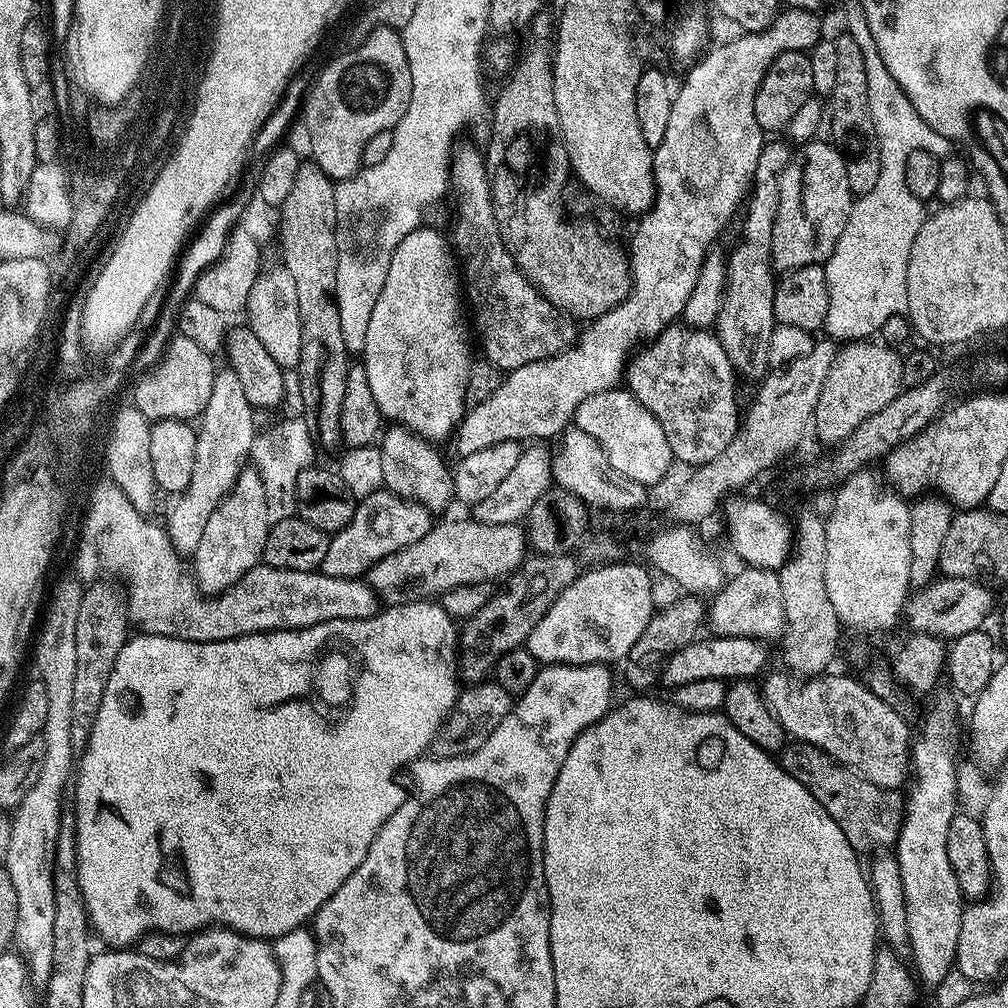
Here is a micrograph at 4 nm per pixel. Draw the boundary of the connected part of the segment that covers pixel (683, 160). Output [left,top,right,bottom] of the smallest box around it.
[454,7,822,457]

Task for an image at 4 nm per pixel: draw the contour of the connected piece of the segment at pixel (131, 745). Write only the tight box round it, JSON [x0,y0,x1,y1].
[74,599,458,950]

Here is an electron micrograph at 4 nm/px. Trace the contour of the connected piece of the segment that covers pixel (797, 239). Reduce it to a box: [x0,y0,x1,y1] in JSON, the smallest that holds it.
[772,138,854,272]

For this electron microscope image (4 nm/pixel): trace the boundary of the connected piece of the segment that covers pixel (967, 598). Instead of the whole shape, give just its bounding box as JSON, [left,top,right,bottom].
[903,576,993,641]

